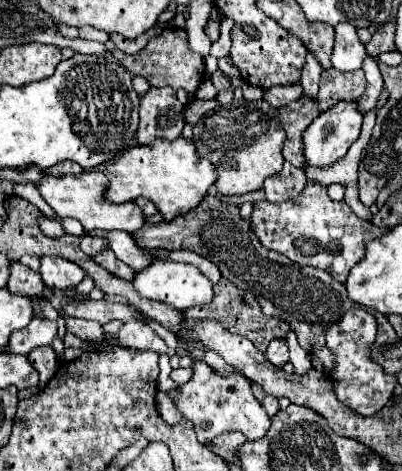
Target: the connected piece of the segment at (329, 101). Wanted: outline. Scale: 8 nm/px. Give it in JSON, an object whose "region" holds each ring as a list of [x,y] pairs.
{"region":[[[324,69],[320,75],[320,91],[318,91],[318,107],[326,111],[334,107],[338,101],[356,101],[366,89],[364,71],[342,73],[336,69]]]}

